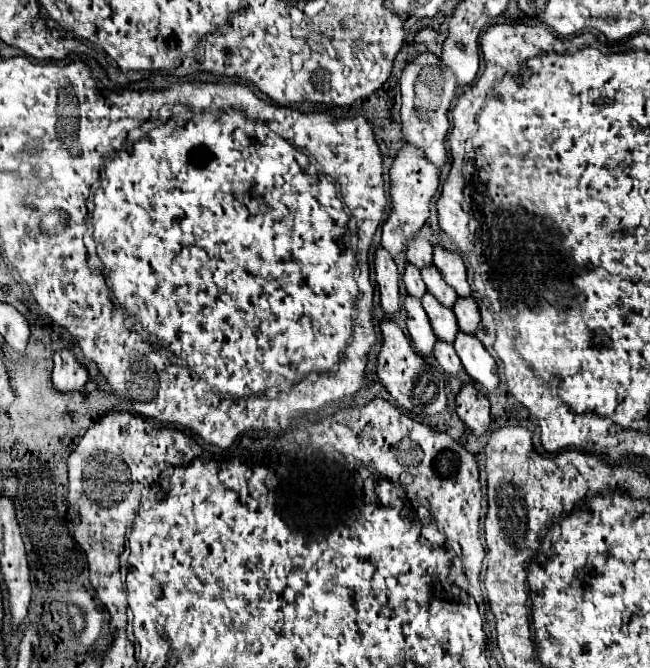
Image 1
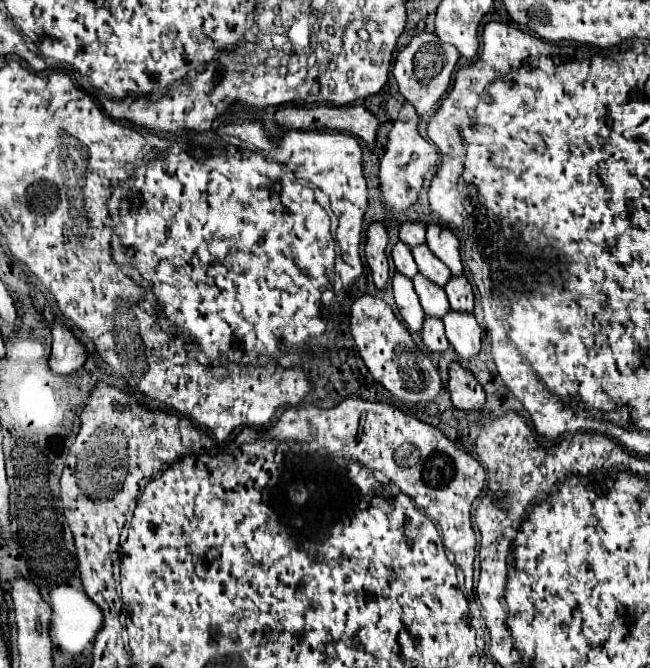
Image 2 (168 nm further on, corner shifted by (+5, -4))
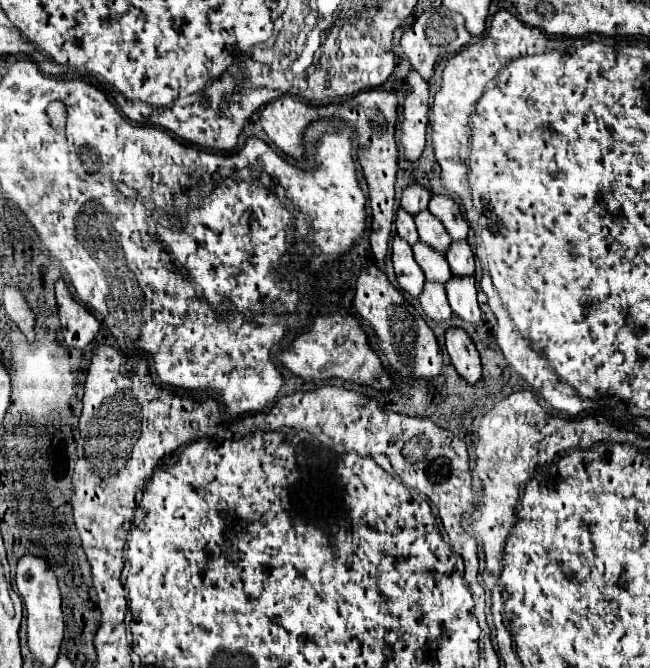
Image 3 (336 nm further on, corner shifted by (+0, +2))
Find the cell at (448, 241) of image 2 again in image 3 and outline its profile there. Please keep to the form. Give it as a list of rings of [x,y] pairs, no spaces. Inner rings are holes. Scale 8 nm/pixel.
[[[432,195],[430,203],[428,203],[428,209],[444,223],[444,227],[448,229],[452,241],[466,239],[466,235],[468,235],[468,223],[466,223],[466,219],[462,217],[462,211],[460,211],[460,207],[454,203],[452,197]]]

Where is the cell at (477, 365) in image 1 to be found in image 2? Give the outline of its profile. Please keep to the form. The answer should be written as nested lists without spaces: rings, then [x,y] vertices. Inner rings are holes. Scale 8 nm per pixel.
[[[449,311],[443,319],[445,333],[461,361],[471,361],[481,347],[481,327],[471,313]]]

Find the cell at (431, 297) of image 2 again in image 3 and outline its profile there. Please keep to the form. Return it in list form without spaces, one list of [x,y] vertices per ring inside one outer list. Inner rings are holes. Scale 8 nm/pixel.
[[[422,241],[414,243],[414,259],[422,267],[426,281],[438,281],[444,285],[452,277],[450,265],[446,263],[446,259],[442,259],[442,255],[438,255],[438,251],[434,251],[434,247],[426,247],[426,243],[422,243]]]

